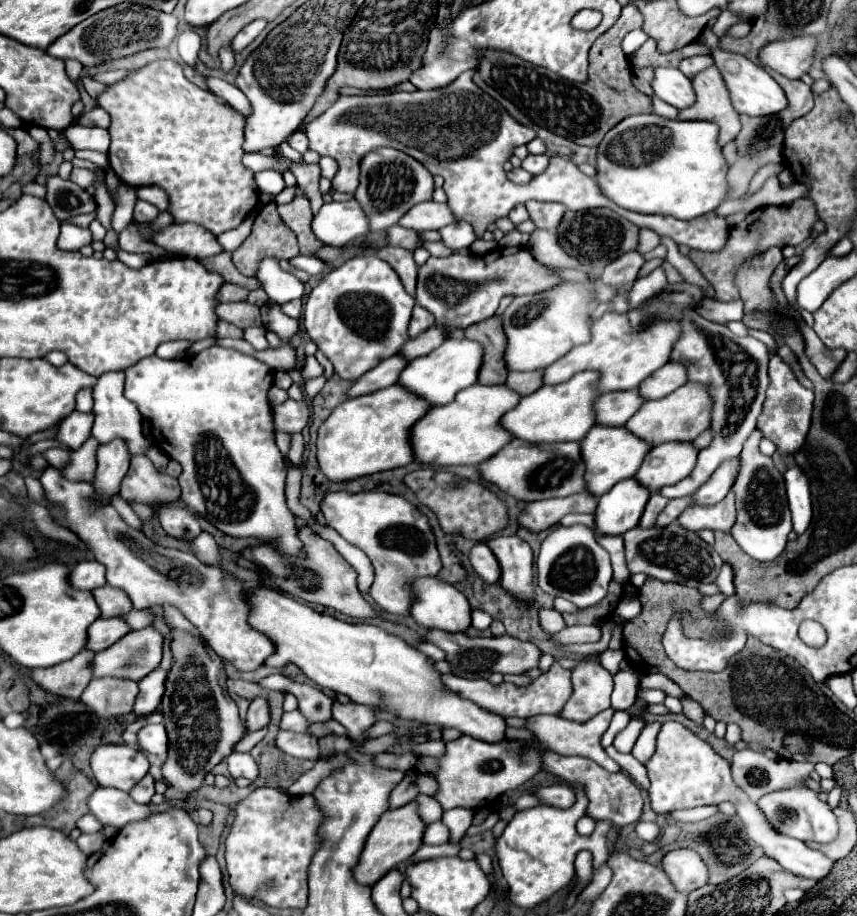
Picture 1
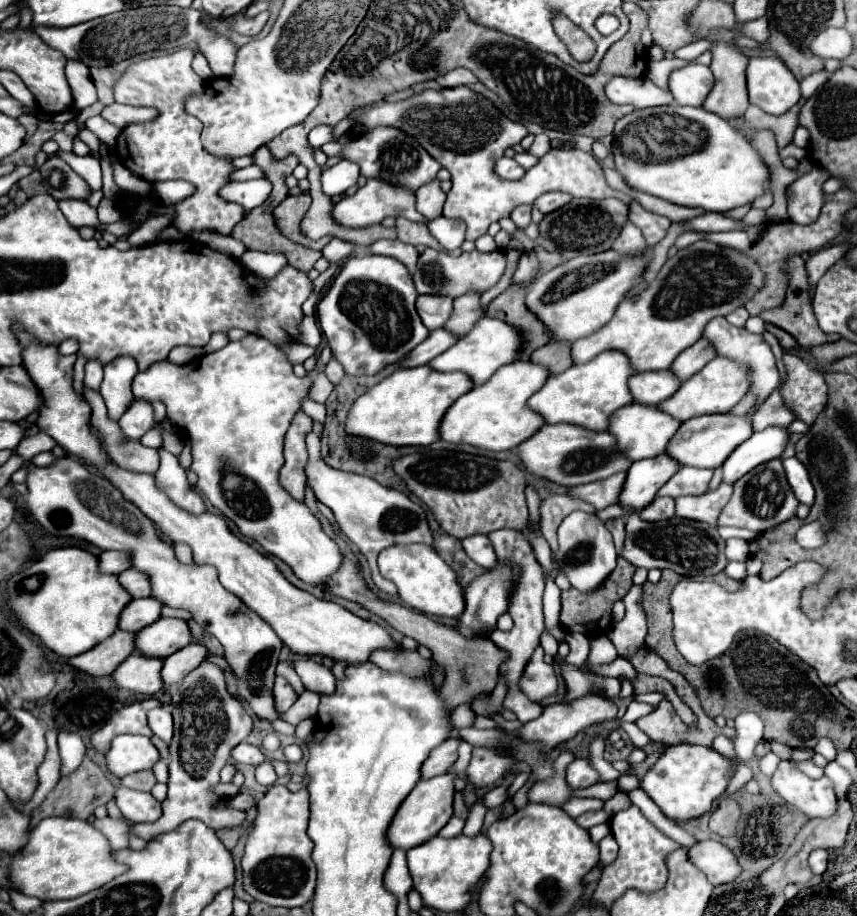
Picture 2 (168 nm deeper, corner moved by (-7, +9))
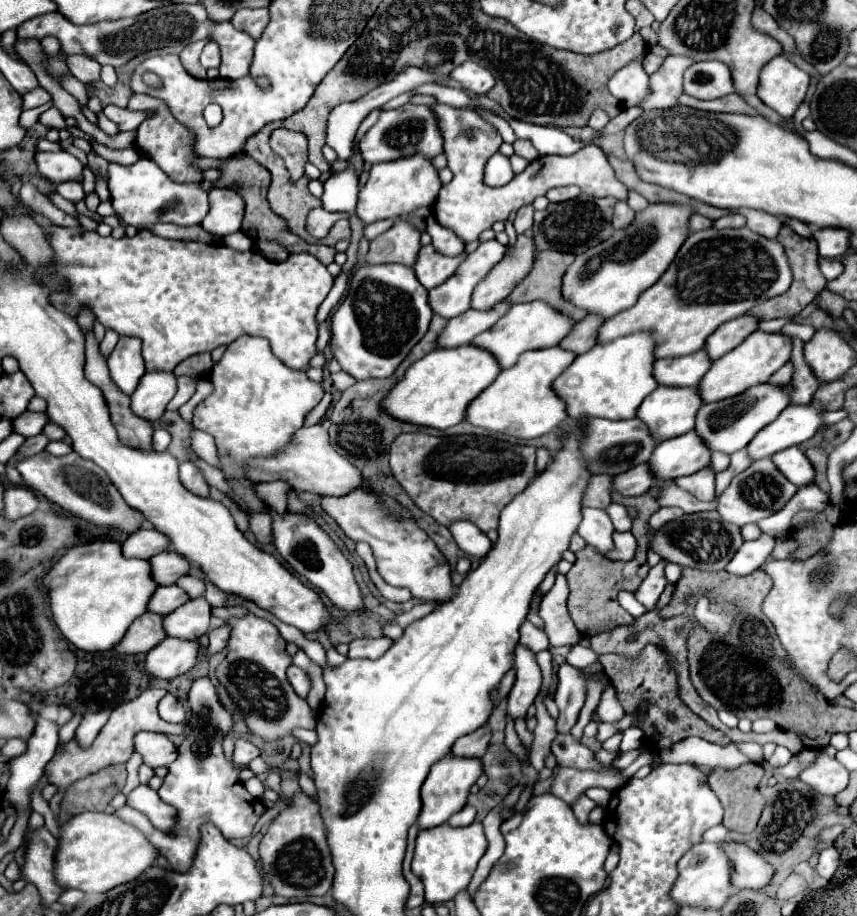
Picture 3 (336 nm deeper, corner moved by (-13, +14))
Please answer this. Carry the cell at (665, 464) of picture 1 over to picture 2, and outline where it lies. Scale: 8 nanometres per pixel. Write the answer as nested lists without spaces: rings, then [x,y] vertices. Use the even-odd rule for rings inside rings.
[[[706,414],[682,422],[678,432],[670,440],[670,446],[666,446],[666,454],[674,458],[680,466],[720,468],[722,462],[730,456],[730,452],[750,436],[752,436],[752,424],[748,418],[734,418],[730,414],[710,414],[710,416]]]

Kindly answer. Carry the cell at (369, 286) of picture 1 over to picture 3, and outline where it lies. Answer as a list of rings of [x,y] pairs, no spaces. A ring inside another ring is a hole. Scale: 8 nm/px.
[[[398,263],[360,265],[352,275],[344,303],[338,305],[338,309],[330,319],[332,319],[330,347],[342,371],[352,375],[354,379],[370,379],[370,377],[384,379],[396,371],[396,367],[404,361],[410,349],[426,335],[432,319],[432,309],[428,305],[428,291],[416,281],[412,267],[404,267]]]

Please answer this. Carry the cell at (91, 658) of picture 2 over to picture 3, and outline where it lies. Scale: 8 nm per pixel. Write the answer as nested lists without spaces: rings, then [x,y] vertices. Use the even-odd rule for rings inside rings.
[[[144,613],[130,625],[128,633],[124,635],[116,651],[118,653],[146,653],[148,649],[156,647],[166,637],[162,621],[164,621],[162,615]]]

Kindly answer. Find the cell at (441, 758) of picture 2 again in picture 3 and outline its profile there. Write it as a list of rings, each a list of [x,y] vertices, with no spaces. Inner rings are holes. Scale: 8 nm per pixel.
[[[488,725],[460,737],[460,741],[454,743],[452,747],[452,753],[454,755],[460,755],[460,757],[482,757],[490,745],[490,737],[492,737],[492,731]]]

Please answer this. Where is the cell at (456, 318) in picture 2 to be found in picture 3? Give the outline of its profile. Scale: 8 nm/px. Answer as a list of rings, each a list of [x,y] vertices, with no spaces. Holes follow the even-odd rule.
[[[518,235],[514,245],[506,251],[504,259],[474,289],[472,309],[492,309],[496,303],[504,301],[512,289],[532,271],[534,255],[534,241],[526,235]]]

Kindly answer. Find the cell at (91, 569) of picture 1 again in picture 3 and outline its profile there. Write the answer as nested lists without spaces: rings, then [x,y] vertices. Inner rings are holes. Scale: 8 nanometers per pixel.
[[[138,529],[122,543],[124,557],[138,557],[138,559],[154,557],[156,553],[162,553],[168,547],[170,539],[156,529]]]

